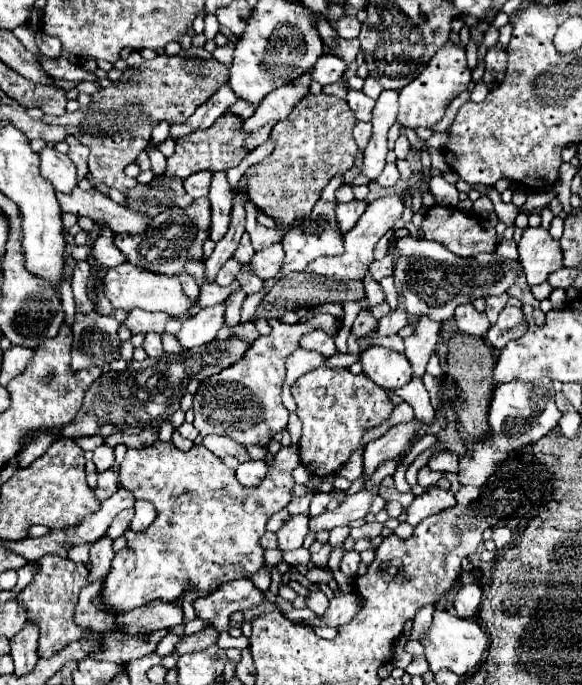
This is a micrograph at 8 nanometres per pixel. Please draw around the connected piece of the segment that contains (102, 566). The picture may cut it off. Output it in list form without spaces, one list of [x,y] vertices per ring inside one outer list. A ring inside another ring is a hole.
[[[103,536],[99,542],[93,544],[93,548],[91,548],[91,568],[89,568],[89,580],[87,580],[87,584],[91,584],[91,582],[107,576],[107,572],[111,568],[113,556],[115,556],[115,552],[111,548],[111,538]]]

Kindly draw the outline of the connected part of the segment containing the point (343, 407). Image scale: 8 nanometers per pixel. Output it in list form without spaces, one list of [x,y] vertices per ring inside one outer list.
[[[319,366],[303,374],[291,386],[297,400],[297,416],[303,422],[303,436],[299,442],[301,462],[311,476],[329,476],[337,472],[359,446],[367,428],[379,426],[393,410],[387,392],[365,374],[351,374],[347,368]]]

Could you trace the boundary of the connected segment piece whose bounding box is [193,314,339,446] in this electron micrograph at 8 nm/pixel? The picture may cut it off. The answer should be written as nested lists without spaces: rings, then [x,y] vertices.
[[[315,314],[313,318],[297,324],[283,324],[275,319],[269,319],[268,323],[272,329],[269,336],[259,336],[239,362],[201,382],[199,390],[195,392],[193,426],[203,438],[227,436],[243,446],[267,446],[271,438],[287,426],[289,418],[289,412],[281,404],[287,356],[299,348],[299,338],[307,332],[325,330],[333,336],[339,332],[337,318],[331,314]]]

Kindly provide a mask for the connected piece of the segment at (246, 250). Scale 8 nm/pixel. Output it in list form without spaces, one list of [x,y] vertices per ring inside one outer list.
[[[245,232],[243,238],[241,238],[241,242],[239,242],[239,246],[237,246],[237,250],[235,250],[235,258],[237,258],[241,264],[245,264],[245,262],[251,260],[253,254],[255,254],[255,250],[253,250],[253,246],[251,246],[249,234]]]

